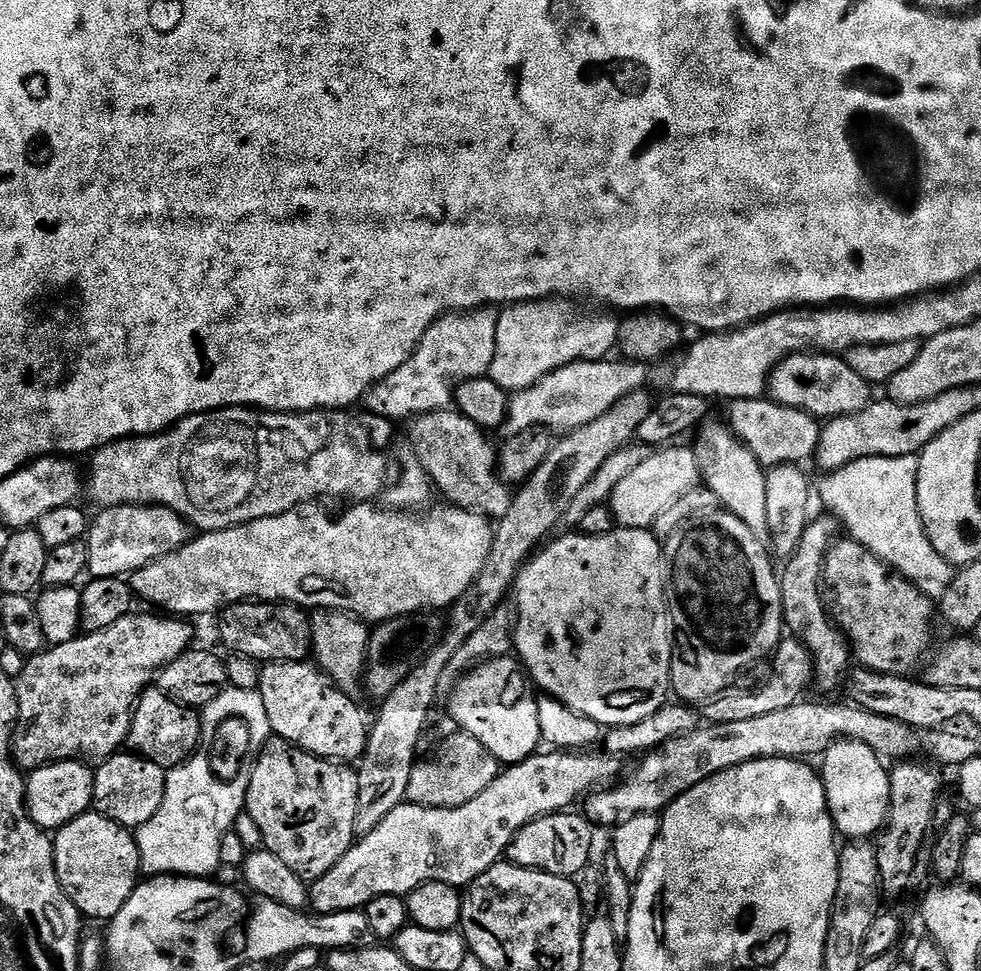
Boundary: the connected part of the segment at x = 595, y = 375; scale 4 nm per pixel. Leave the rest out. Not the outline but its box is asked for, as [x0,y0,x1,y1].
[502,358,649,435]

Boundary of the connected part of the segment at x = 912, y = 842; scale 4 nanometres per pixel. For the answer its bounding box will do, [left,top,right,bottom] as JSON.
[874,762,944,901]

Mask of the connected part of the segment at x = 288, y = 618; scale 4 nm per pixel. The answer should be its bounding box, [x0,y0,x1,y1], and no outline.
[219,602,313,664]

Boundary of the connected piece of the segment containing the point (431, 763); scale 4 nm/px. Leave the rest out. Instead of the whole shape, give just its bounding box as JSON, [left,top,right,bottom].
[407,730,500,808]

